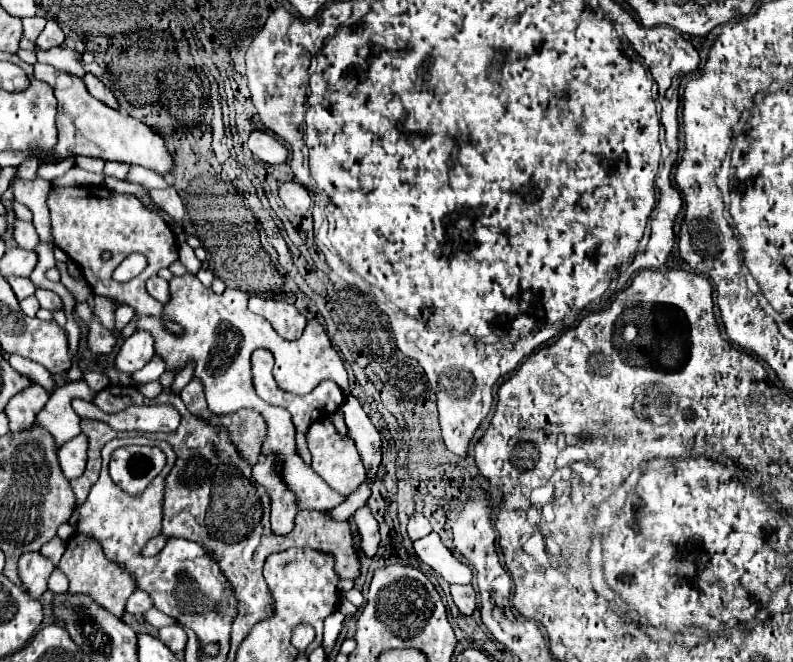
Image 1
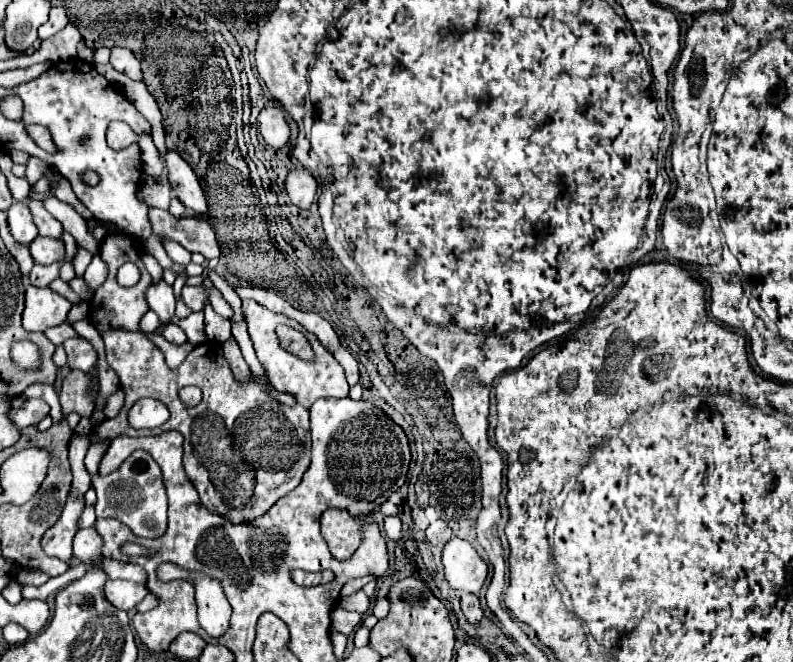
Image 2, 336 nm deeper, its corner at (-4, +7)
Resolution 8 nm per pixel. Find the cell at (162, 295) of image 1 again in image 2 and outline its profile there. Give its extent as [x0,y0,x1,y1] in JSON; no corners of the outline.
[140,251,162,281]

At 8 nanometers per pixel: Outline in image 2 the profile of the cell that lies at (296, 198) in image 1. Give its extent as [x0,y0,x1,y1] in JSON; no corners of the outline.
[286,169,316,209]

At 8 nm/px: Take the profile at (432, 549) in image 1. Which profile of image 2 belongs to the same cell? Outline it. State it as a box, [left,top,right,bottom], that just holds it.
[442,537,488,595]

